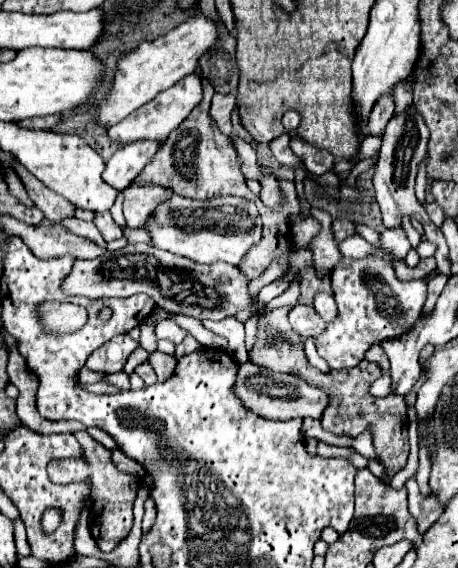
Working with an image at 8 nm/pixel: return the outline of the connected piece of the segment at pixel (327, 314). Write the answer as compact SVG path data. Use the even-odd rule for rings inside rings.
M316 292L312 306L322 316L324 322L336 318L336 304L334 304L334 300L332 300L332 296L328 292Z

